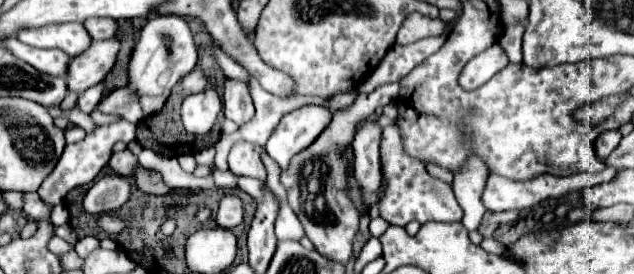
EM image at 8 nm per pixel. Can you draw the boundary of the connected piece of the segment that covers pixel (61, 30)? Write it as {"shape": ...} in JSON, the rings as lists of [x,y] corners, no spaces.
{"shape":[[[67,22],[67,24],[49,24],[39,30],[23,28],[17,32],[17,38],[23,44],[35,48],[59,48],[69,56],[77,56],[89,48],[91,38],[85,32],[81,22]]]}

